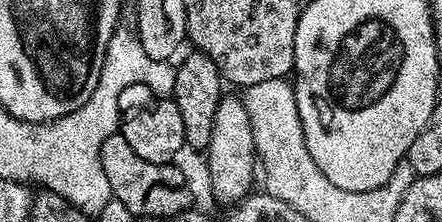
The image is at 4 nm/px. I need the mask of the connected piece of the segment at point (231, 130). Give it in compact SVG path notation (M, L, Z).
M221 94L218 109L214 113L214 133L210 137L210 145L206 149L208 155L208 183L212 186L212 195L220 203L235 205L253 190L252 182L258 179L258 156L254 145L254 133L250 125L250 115L246 113L246 105L239 94Z

